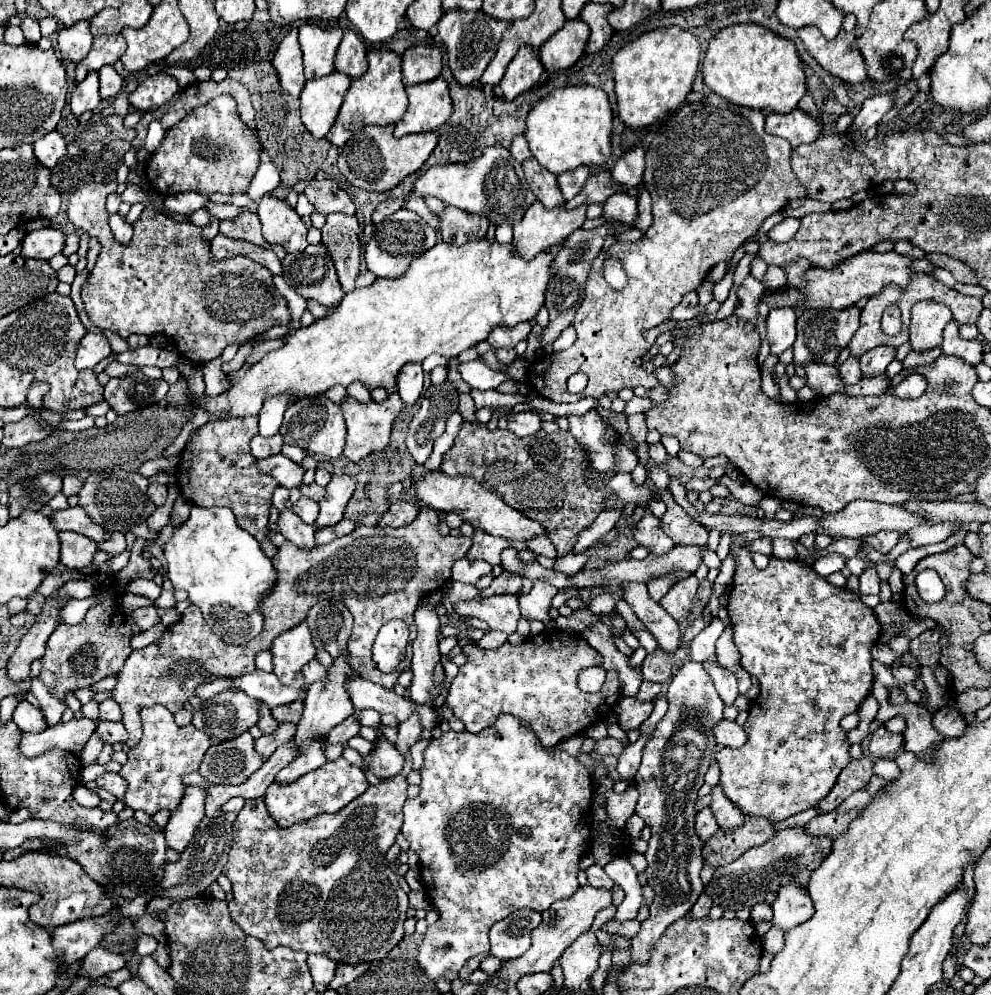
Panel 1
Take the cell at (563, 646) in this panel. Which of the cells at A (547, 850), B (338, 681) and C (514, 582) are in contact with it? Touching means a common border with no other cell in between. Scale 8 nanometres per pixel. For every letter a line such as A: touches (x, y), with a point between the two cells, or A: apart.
A: touches (518, 720)
B: apart
C: apart

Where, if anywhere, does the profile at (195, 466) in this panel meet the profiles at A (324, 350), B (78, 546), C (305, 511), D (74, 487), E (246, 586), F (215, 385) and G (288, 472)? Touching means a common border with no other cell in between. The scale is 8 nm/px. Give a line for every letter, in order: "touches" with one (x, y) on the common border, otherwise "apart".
A: touches (239, 417)
B: apart
C: apart
D: apart
E: touches (237, 525)
F: apart
G: touches (265, 473)

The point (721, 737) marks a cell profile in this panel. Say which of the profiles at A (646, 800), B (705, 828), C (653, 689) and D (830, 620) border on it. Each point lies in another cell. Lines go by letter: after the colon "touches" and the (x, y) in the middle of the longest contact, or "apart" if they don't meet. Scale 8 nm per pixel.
A: touches (712, 733)
B: apart
C: apart
D: touches (737, 746)

